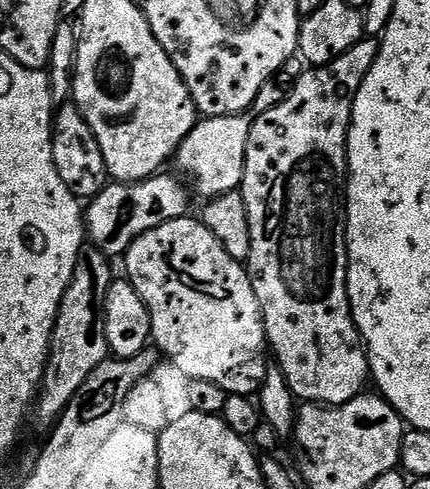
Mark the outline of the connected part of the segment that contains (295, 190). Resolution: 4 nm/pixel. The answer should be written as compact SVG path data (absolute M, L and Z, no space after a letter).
M363 38L352 50L340 54L331 64L319 68L310 66L306 73L287 91L284 102L280 106L272 106L272 110L257 113L253 117L248 134L248 150L244 162L244 178L242 179L241 194L244 206L248 206L248 226L252 234L252 250L248 261L248 271L252 290L256 290L256 298L260 302L262 321L266 327L266 343L272 349L273 359L286 375L288 386L295 398L302 402L321 404L323 406L337 406L346 404L350 400L363 395L362 388L371 379L370 357L366 355L366 345L362 342L362 335L358 332L356 322L350 313L350 299L346 285L346 271L350 259L346 253L346 181L348 179L348 165L346 163L346 139L350 133L350 119L354 113L354 99L372 66L378 57L379 41L374 38Z

